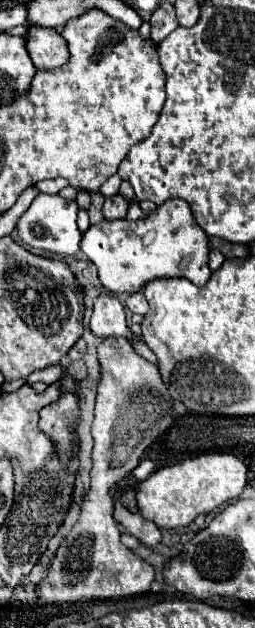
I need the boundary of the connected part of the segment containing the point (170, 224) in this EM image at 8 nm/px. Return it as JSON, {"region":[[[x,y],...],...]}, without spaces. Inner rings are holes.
{"region":[[[169,199],[139,221],[101,221],[83,233],[81,251],[95,263],[101,285],[111,293],[135,293],[163,277],[185,277],[203,287],[209,277],[209,237],[195,223],[189,203]]]}

